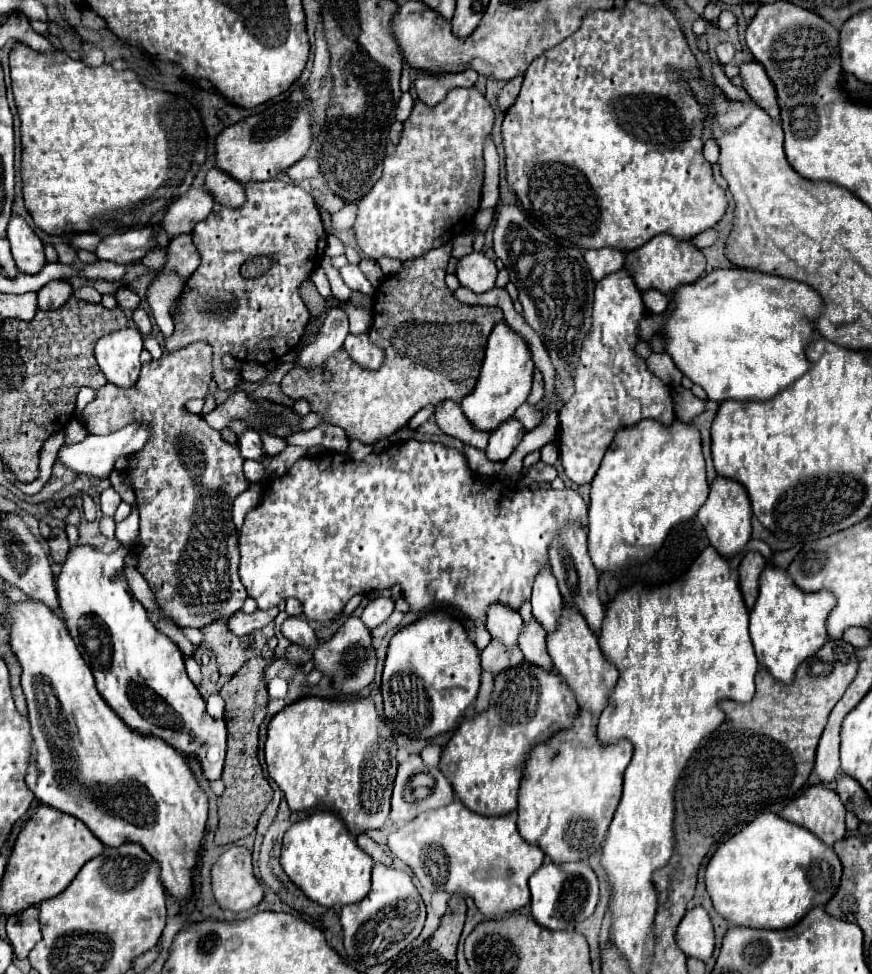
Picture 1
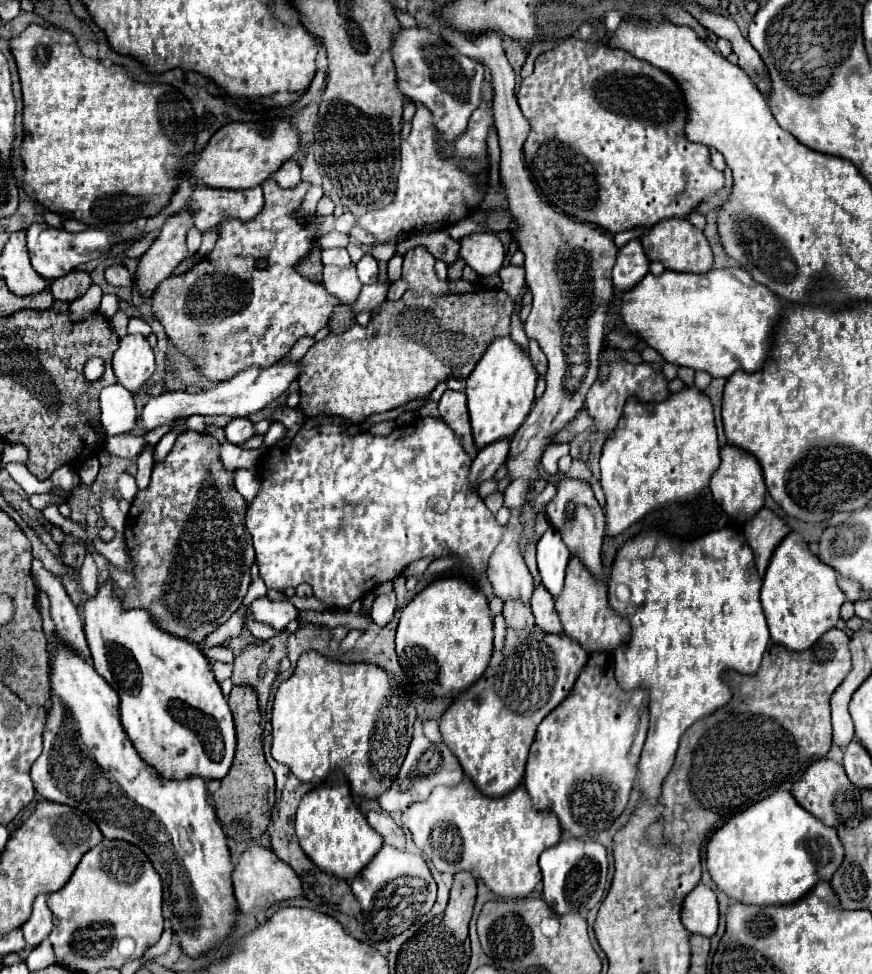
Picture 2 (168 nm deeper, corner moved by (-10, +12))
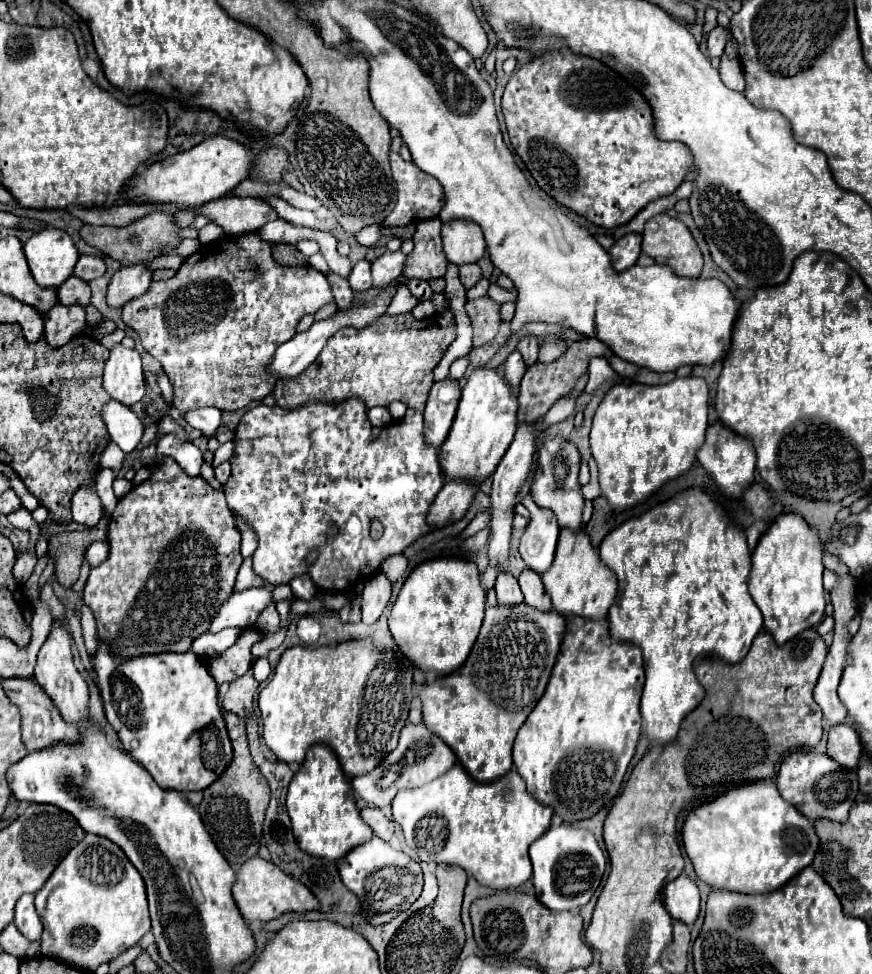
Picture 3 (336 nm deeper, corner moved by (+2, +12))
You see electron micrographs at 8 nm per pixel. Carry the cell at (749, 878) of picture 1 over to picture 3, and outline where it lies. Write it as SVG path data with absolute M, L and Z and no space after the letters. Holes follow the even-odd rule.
M752 783L730 789L716 801L694 809L682 829L684 849L696 875L712 889L764 895L780 889L812 865L820 839L814 825L788 805L774 783Z

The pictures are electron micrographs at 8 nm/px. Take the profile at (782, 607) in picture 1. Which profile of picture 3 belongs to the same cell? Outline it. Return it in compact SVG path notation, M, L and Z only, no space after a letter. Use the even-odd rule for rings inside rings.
M784 513L760 537L752 553L750 595L764 615L764 629L778 645L796 637L804 629L816 627L824 617L824 589L822 589L822 543L818 533L808 527L804 517Z

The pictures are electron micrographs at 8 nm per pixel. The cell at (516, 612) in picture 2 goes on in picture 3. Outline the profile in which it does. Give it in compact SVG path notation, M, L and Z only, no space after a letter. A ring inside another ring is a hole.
M498 573L494 589L496 589L500 605L520 605L520 603L524 603L522 591L518 587L518 581L512 577L512 573Z

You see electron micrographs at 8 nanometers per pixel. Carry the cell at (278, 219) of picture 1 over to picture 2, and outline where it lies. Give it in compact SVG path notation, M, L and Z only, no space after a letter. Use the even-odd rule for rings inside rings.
M272 179L264 181L264 211L252 223L242 223L236 219L222 221L218 225L220 237L216 241L216 247L188 273L172 275L156 289L156 295L152 297L152 317L162 323L174 347L188 357L192 367L206 381L228 379L240 369L252 365L268 367L278 363L284 355L288 355L288 351L300 337L312 337L322 327L326 327L334 307L340 305L340 301L334 299L334 295L330 295L322 283L314 283L294 269L300 257L308 255L316 235L316 229L310 223L296 221L292 217L292 213L300 207L308 187L310 183L300 183L294 189L282 189ZM258 257L268 259L266 269L256 269Z

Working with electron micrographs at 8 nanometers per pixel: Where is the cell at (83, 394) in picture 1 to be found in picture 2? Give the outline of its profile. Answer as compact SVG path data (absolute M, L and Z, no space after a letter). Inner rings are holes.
M126 335L114 353L112 369L120 385L130 393L140 393L154 375L154 353L144 335Z

